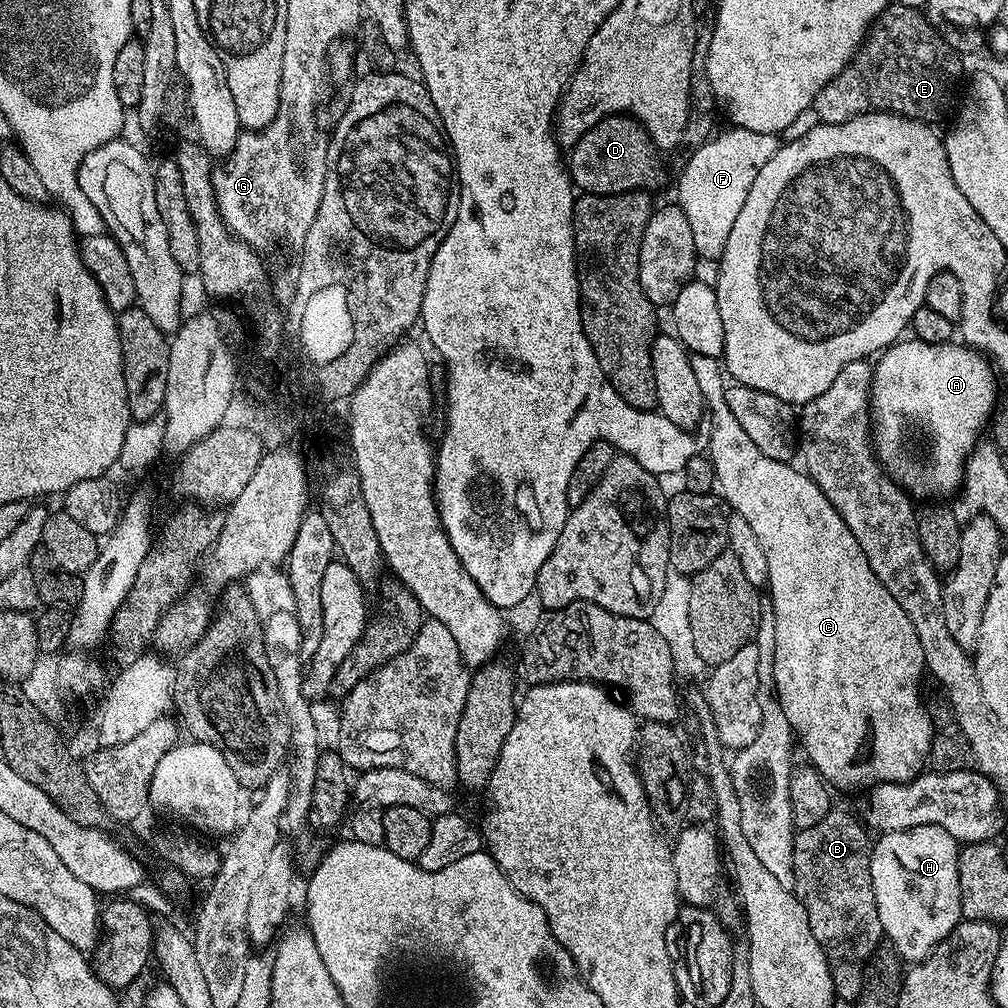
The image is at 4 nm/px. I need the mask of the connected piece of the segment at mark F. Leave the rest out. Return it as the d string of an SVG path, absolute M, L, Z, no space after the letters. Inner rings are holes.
M735 126L729 129L721 136L720 133L713 135L695 149L680 176L678 203L686 214L686 222L690 222L694 250L702 260L719 261L724 255L726 238L734 226L734 218L738 218L742 210L742 202L746 202L746 194L750 194L750 186L754 186L754 178L758 178L758 170L774 158L782 143L774 132L755 132Z

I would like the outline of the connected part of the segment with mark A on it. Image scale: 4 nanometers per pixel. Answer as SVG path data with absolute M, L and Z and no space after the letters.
M901 338L879 353L872 370L872 443L888 477L909 496L924 500L920 502L936 502L939 496L948 496L961 487L964 463L981 439L980 431L989 427L998 408L995 374L985 357L960 342L931 344Z

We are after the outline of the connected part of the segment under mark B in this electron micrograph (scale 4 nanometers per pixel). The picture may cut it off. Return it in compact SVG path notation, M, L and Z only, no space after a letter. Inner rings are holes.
M833 810L822 822L799 829L792 838L795 894L805 907L814 937L825 951L835 995L848 1002L858 998L864 970L885 939L870 882L872 844L865 825L856 820L848 812Z

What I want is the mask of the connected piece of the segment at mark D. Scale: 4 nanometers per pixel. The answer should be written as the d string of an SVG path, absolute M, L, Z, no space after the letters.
M619 114L590 126L566 156L573 185L589 196L617 196L623 192L652 190L660 180L661 153L635 117Z

